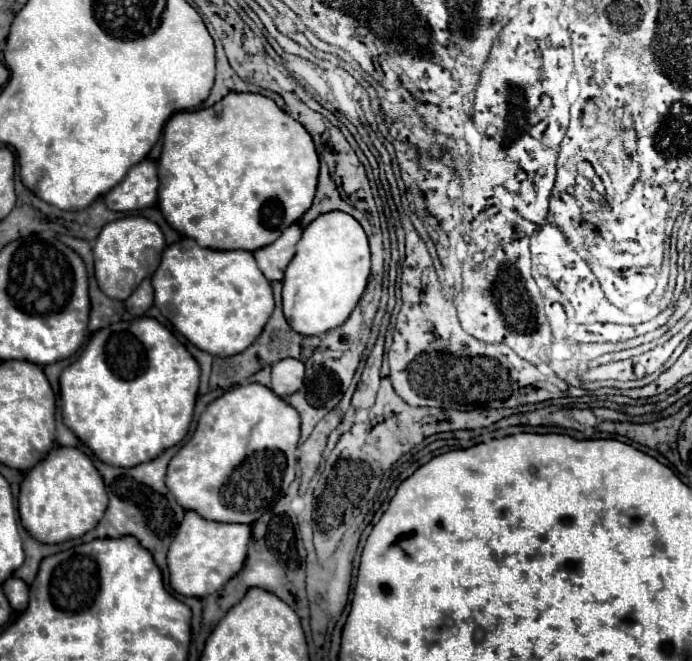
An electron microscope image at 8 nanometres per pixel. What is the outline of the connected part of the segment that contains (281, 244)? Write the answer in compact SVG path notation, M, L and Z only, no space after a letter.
M292 224L284 230L284 234L270 246L264 246L254 252L254 258L258 262L258 268L268 280L282 280L284 270L288 262L296 254L296 244L302 236L302 228L298 224Z

